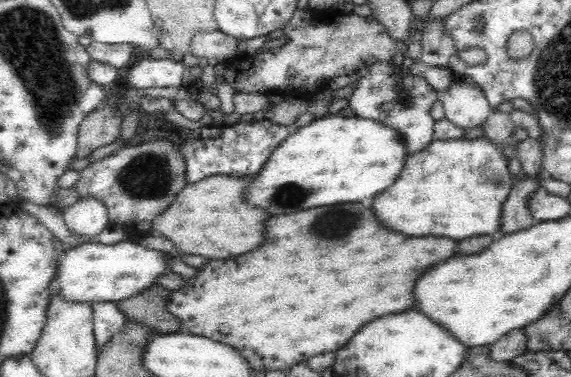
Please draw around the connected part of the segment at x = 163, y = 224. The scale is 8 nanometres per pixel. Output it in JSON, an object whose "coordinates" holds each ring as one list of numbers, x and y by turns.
{"coordinates":[[216,175,187,184,164,213,152,222,152,235,164,237,178,250,178,254,204,258,232,258,254,250,264,240,264,222,270,217,264,209,244,202,243,193,253,176,233,178]]}

